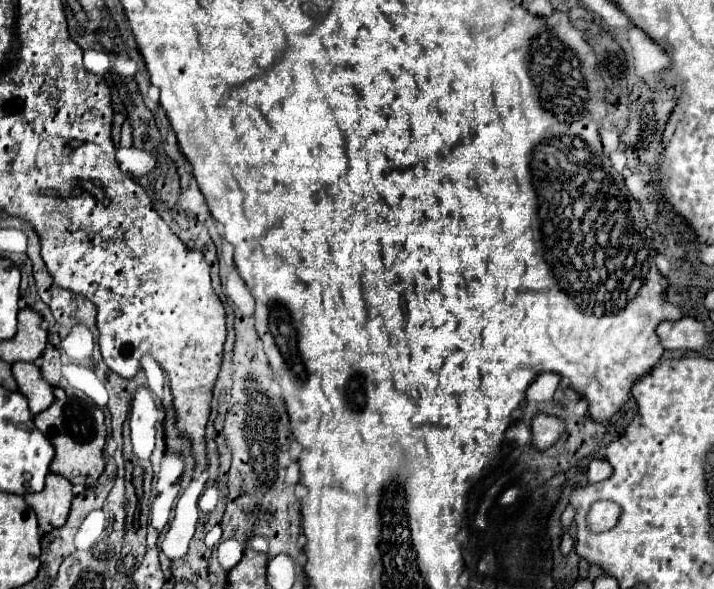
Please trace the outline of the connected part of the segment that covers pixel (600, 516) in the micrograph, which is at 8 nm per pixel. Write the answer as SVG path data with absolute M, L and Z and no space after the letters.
M596 501L590 511L588 511L588 529L592 533L602 533L602 531L608 531L612 529L618 519L620 519L620 505L616 505L614 501Z

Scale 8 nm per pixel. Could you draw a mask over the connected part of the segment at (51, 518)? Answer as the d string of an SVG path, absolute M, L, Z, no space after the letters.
M48 475L46 487L40 493L24 495L24 501L34 509L38 525L44 533L50 533L56 527L62 527L70 513L72 503L72 483L62 475Z

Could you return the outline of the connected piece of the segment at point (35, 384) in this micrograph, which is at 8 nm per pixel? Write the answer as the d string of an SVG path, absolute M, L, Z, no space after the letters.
M14 363L12 365L18 391L28 399L32 415L42 413L54 401L54 387L42 379L40 369L34 363Z

